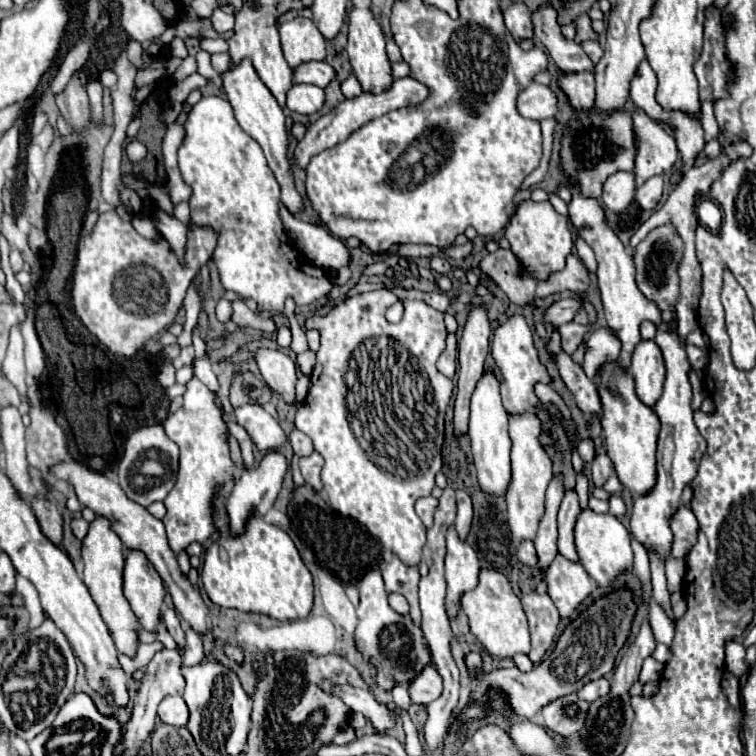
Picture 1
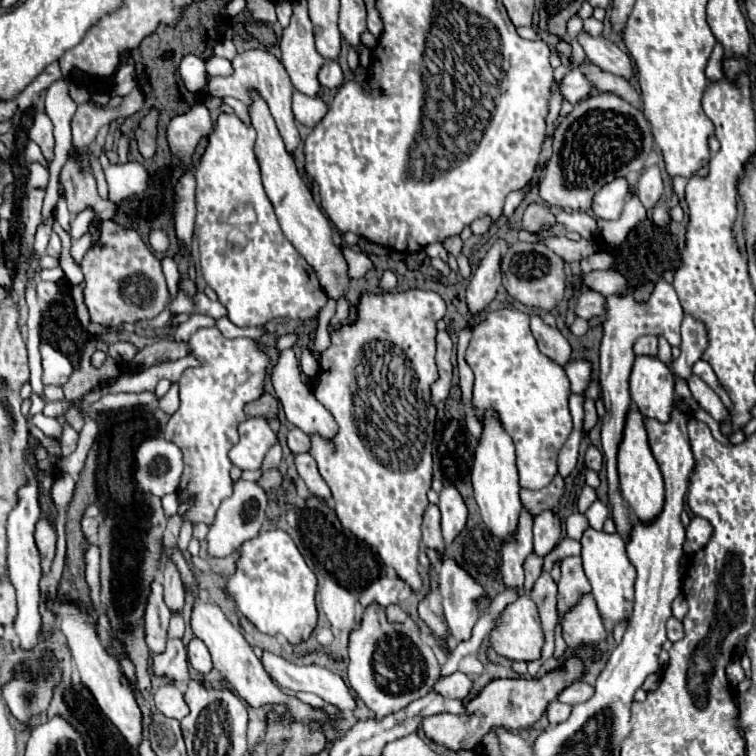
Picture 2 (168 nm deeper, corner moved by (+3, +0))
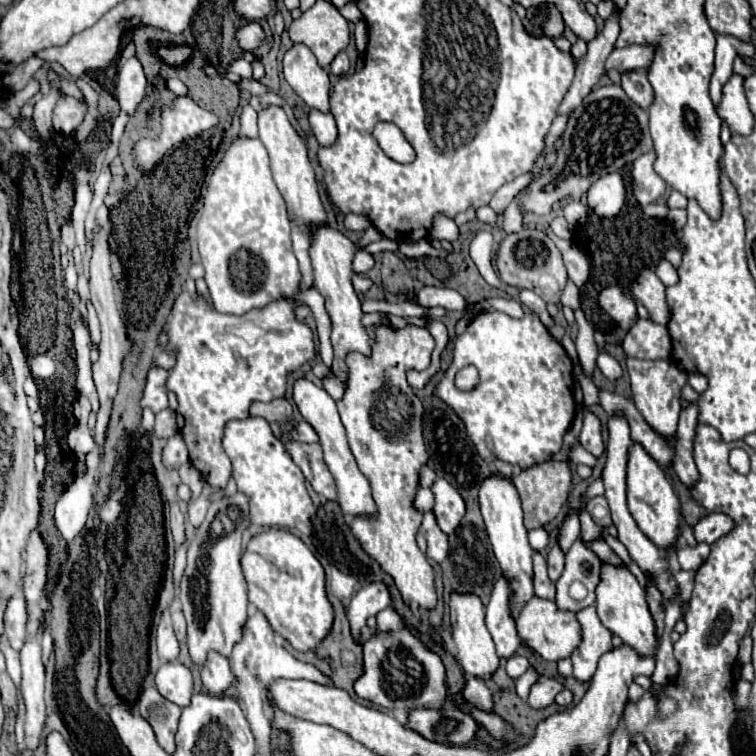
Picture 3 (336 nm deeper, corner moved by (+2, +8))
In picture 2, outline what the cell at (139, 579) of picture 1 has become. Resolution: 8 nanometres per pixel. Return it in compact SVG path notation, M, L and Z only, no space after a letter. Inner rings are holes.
M154 580L154 586L150 586L150 598L146 598L146 644L148 648L158 654L166 646L166 632L168 632L168 620L170 610L164 606L162 600L162 584Z

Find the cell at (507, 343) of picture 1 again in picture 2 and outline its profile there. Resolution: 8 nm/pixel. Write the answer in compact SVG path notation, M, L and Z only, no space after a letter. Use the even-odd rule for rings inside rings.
M516 308L488 312L474 328L466 362L474 370L474 408L478 418L486 408L494 408L514 440L520 486L540 490L554 480L556 456L572 430L568 408L570 380L562 366L546 358L530 332L530 316Z

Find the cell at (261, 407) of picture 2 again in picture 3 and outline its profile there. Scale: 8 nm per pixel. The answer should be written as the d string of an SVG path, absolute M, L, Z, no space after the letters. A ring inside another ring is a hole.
M285 398L251 404L251 416L261 416L267 422L285 422L291 416L291 412L293 412L293 408Z

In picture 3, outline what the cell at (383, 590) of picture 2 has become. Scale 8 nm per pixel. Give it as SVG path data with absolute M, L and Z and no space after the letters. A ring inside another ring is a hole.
M369 584L365 588L361 588L347 610L349 616L349 626L351 626L351 636L355 640L361 638L361 630L367 626L367 618L379 614L381 610L385 610L391 604L391 596L387 592L385 584Z

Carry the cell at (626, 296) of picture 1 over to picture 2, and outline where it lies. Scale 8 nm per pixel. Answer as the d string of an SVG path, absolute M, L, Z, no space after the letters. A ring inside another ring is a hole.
M660 280L660 292L652 292L650 300L646 300L646 302L638 302L634 298L632 286L628 286L626 292L622 292L618 296L614 296L614 294L606 296L606 314L604 316L606 316L606 320L602 324L604 336L600 342L600 376L598 376L600 384L602 384L602 400L606 406L606 416L602 422L602 450L606 456L608 484L610 484L608 494L610 494L610 502L614 506L616 530L624 538L628 538L632 524L630 524L628 508L618 490L616 452L618 452L618 444L622 438L626 412L632 406L630 392L628 392L628 378L630 378L630 370L632 370L632 362L634 362L634 342L644 334L662 334L670 342L670 346L680 346L680 322L682 322L684 312L682 312L676 290L666 280Z

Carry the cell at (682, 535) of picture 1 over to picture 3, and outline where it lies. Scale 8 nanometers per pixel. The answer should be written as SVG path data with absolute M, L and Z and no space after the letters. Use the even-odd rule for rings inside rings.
M709 514L695 526L695 538L697 542L709 542L713 544L721 536L729 534L735 528L735 522L727 514Z

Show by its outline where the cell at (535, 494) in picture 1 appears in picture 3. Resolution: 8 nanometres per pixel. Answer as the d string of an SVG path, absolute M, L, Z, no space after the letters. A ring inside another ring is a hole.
M499 578L499 582L493 588L485 614L485 624L495 640L499 658L511 658L521 644L515 630L515 620L509 614L509 596L511 596L509 580Z

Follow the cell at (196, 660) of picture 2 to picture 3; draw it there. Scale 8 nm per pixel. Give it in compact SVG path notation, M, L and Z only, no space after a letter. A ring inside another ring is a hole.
M211 652L201 670L201 678L203 678L203 684L209 694L219 696L219 694L227 692L229 686L233 684L233 672L231 672L229 660L217 652Z

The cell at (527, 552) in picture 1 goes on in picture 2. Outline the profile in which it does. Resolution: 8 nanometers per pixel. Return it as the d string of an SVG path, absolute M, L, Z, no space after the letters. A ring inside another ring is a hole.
M530 554L530 558L526 558L524 562L524 572L526 572L526 584L524 584L524 592L528 594L528 590L532 588L532 584L536 582L536 578L542 572L542 558L538 554Z

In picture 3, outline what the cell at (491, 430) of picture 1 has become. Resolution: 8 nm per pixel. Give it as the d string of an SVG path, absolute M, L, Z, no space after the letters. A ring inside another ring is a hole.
M493 474L481 484L479 504L481 504L481 514L485 520L485 528L487 528L487 536L489 536L493 554L501 566L503 578L509 580L511 590L513 590L511 600L509 600L509 608L511 608L513 620L517 620L523 606L535 596L535 592L533 592L533 562L531 562L533 550L527 542L527 530L523 526L523 512L521 512L519 494L517 494L511 480L499 478Z

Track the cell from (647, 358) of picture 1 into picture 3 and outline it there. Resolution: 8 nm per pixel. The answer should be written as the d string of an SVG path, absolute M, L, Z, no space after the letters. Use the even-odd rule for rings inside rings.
M627 358L627 372L631 376L633 402L645 422L663 438L673 438L677 432L677 420L681 412L681 386L687 382L687 374L681 372L671 360L639 360Z

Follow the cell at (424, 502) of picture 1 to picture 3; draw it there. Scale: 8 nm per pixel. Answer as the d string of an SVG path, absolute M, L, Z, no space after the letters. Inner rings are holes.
M427 512L423 516L423 522L421 522L421 528L419 530L427 538L427 556L431 560L435 560L437 564L441 564L443 558L447 558L447 554L449 554L449 546L447 546L447 534L443 534L439 530L433 512Z

